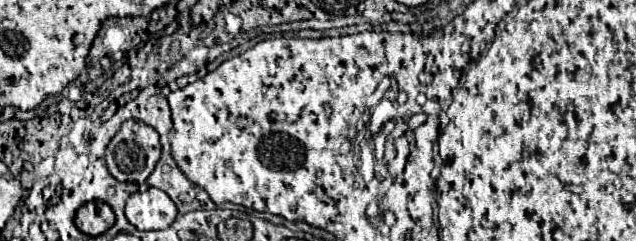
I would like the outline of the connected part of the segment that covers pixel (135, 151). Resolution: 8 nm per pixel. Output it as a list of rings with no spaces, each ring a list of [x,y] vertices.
[[[132,118],[132,120],[126,120],[120,126],[120,130],[116,132],[116,136],[110,140],[110,144],[106,148],[106,164],[108,164],[110,174],[116,180],[142,184],[152,174],[156,162],[160,160],[160,154],[162,154],[162,146],[160,146],[158,132],[152,126]]]

